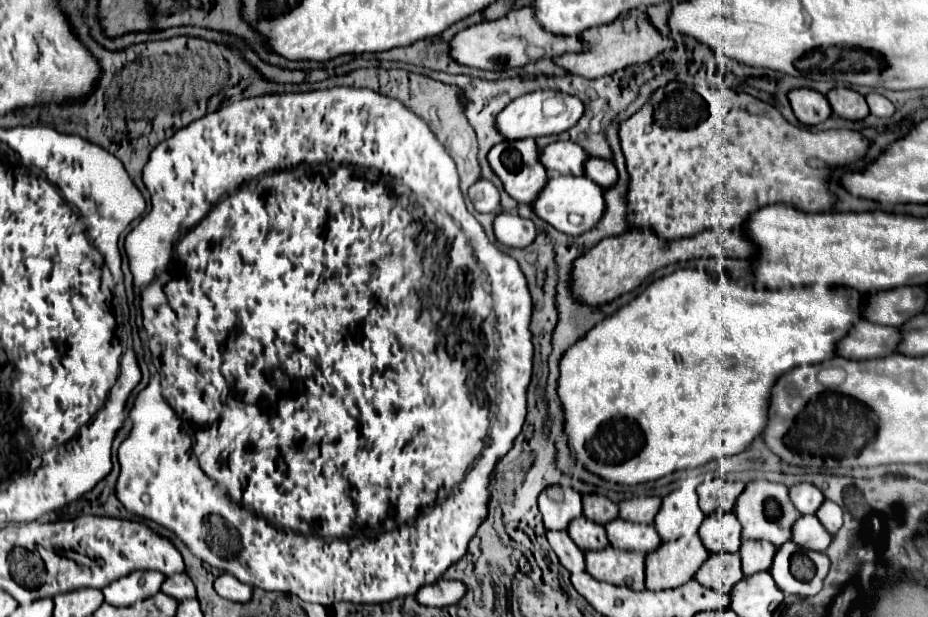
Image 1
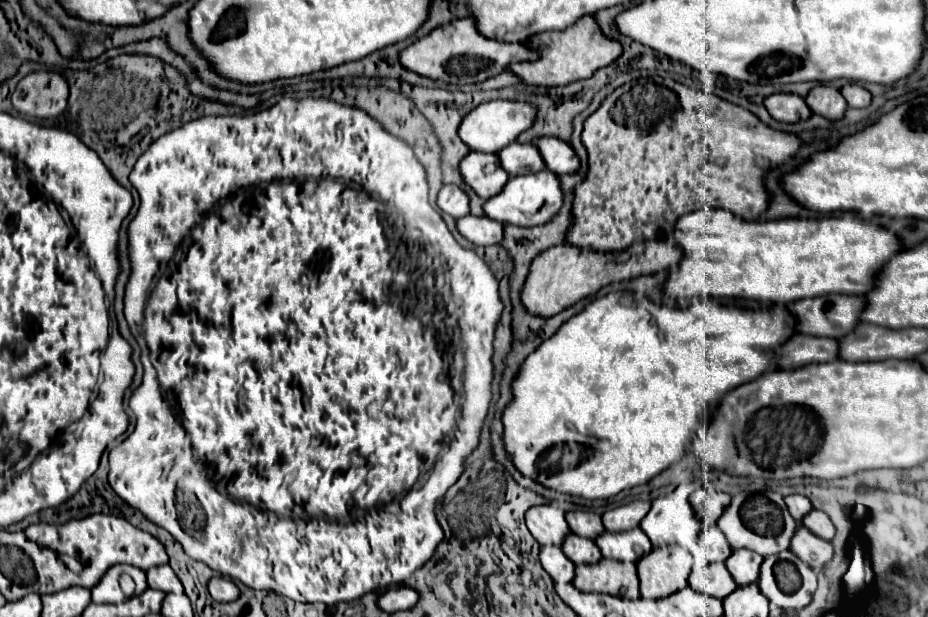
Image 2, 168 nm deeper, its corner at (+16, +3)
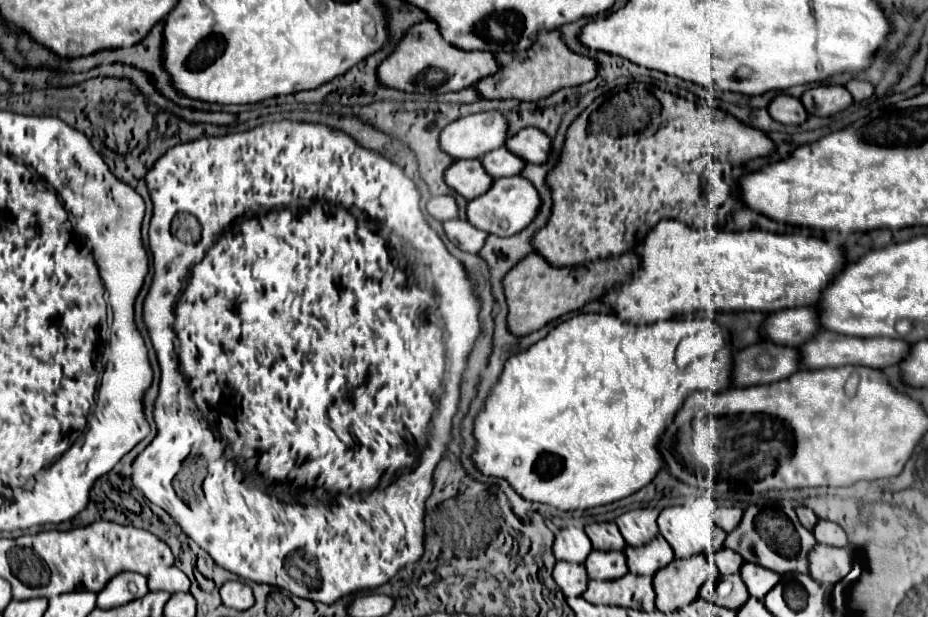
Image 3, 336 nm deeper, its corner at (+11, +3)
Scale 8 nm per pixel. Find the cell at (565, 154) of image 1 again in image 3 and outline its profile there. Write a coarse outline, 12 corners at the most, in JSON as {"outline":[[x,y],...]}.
{"outline":[[497,148],[481,158],[493,178],[517,176],[527,162],[507,148]]}

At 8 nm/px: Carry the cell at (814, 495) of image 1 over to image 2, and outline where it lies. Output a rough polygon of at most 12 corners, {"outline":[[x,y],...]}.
{"outline":[[786,496],[788,510],[794,520],[802,518],[812,510],[806,496]]}

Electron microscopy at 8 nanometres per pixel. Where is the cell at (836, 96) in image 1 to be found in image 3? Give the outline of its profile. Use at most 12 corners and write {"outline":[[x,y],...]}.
{"outline":[[815,86],[801,96],[809,114],[833,116],[853,98],[845,86]]}

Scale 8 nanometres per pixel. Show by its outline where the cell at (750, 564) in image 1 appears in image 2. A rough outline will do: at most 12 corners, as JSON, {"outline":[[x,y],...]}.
{"outline":[[734,550],[726,568],[738,586],[758,582],[762,560]]}

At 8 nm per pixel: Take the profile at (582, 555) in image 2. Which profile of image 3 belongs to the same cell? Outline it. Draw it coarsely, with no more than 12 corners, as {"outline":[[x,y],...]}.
{"outline":[[593,550],[585,560],[589,578],[627,574],[623,552]]}

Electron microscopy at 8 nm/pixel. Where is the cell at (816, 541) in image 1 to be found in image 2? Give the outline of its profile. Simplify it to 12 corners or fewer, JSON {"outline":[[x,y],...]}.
{"outline":[[800,524],[790,548],[810,568],[832,560],[832,544]]}

